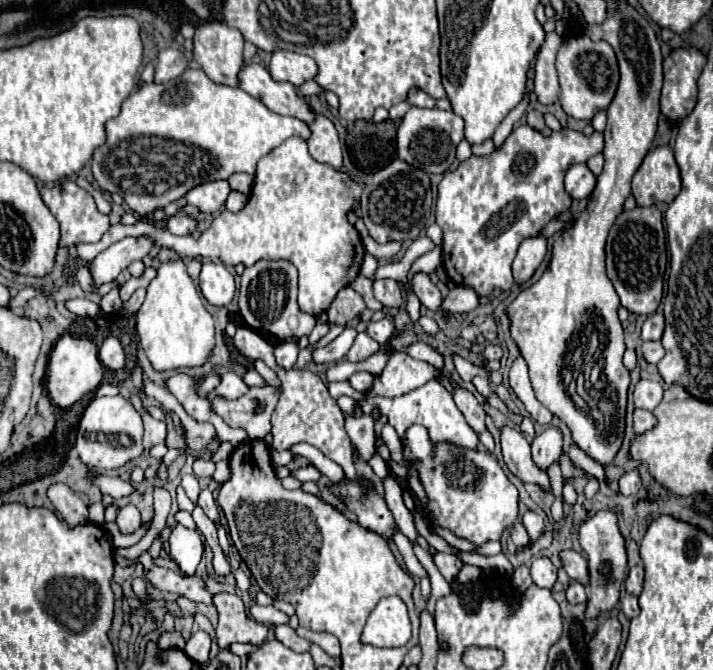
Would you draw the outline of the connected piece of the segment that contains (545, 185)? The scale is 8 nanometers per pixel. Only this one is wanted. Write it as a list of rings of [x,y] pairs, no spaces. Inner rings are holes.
[[[525,124],[525,126],[513,128],[513,132],[511,132],[511,134],[507,136],[507,140],[503,142],[503,146],[497,148],[497,150],[493,150],[493,154],[489,154],[489,156],[471,156],[469,160],[459,162],[457,170],[445,172],[443,180],[441,180],[439,186],[437,186],[435,216],[437,216],[437,224],[439,224],[441,230],[443,230],[443,246],[441,246],[441,248],[443,248],[443,268],[445,268],[447,276],[449,276],[449,280],[455,282],[457,286],[469,286],[469,288],[473,288],[473,290],[477,292],[477,296],[491,296],[495,290],[503,290],[503,292],[505,292],[505,290],[511,290],[511,286],[513,286],[511,266],[513,260],[515,260],[519,244],[521,244],[525,238],[539,236],[545,224],[549,224],[553,218],[557,218],[561,212],[569,210],[569,206],[571,206],[571,196],[569,196],[569,194],[565,192],[565,188],[563,188],[563,174],[565,174],[565,170],[567,170],[569,166],[573,166],[573,164],[586,162],[590,157],[599,154],[601,150],[603,150],[603,134],[601,134],[601,132],[593,132],[591,136],[585,136],[583,132],[575,132],[575,130],[563,128],[561,132],[553,132],[553,134],[547,138],[547,136],[543,136],[541,132],[537,132],[535,128],[531,128],[531,126]]]

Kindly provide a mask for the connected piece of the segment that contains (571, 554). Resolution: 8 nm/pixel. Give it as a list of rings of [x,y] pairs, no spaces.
[[[565,550],[559,554],[561,562],[563,562],[563,568],[565,572],[573,578],[573,580],[579,580],[581,584],[585,584],[585,558],[575,552],[575,550]]]

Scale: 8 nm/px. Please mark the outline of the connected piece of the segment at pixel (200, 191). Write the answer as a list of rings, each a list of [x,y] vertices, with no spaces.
[[[213,180],[205,182],[201,186],[195,186],[187,192],[187,202],[197,206],[203,214],[215,214],[227,200],[229,194],[229,182],[227,180]]]

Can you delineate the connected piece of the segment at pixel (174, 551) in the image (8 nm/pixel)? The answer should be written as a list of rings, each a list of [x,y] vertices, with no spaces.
[[[177,524],[169,534],[169,554],[183,574],[195,574],[203,556],[201,534]]]

